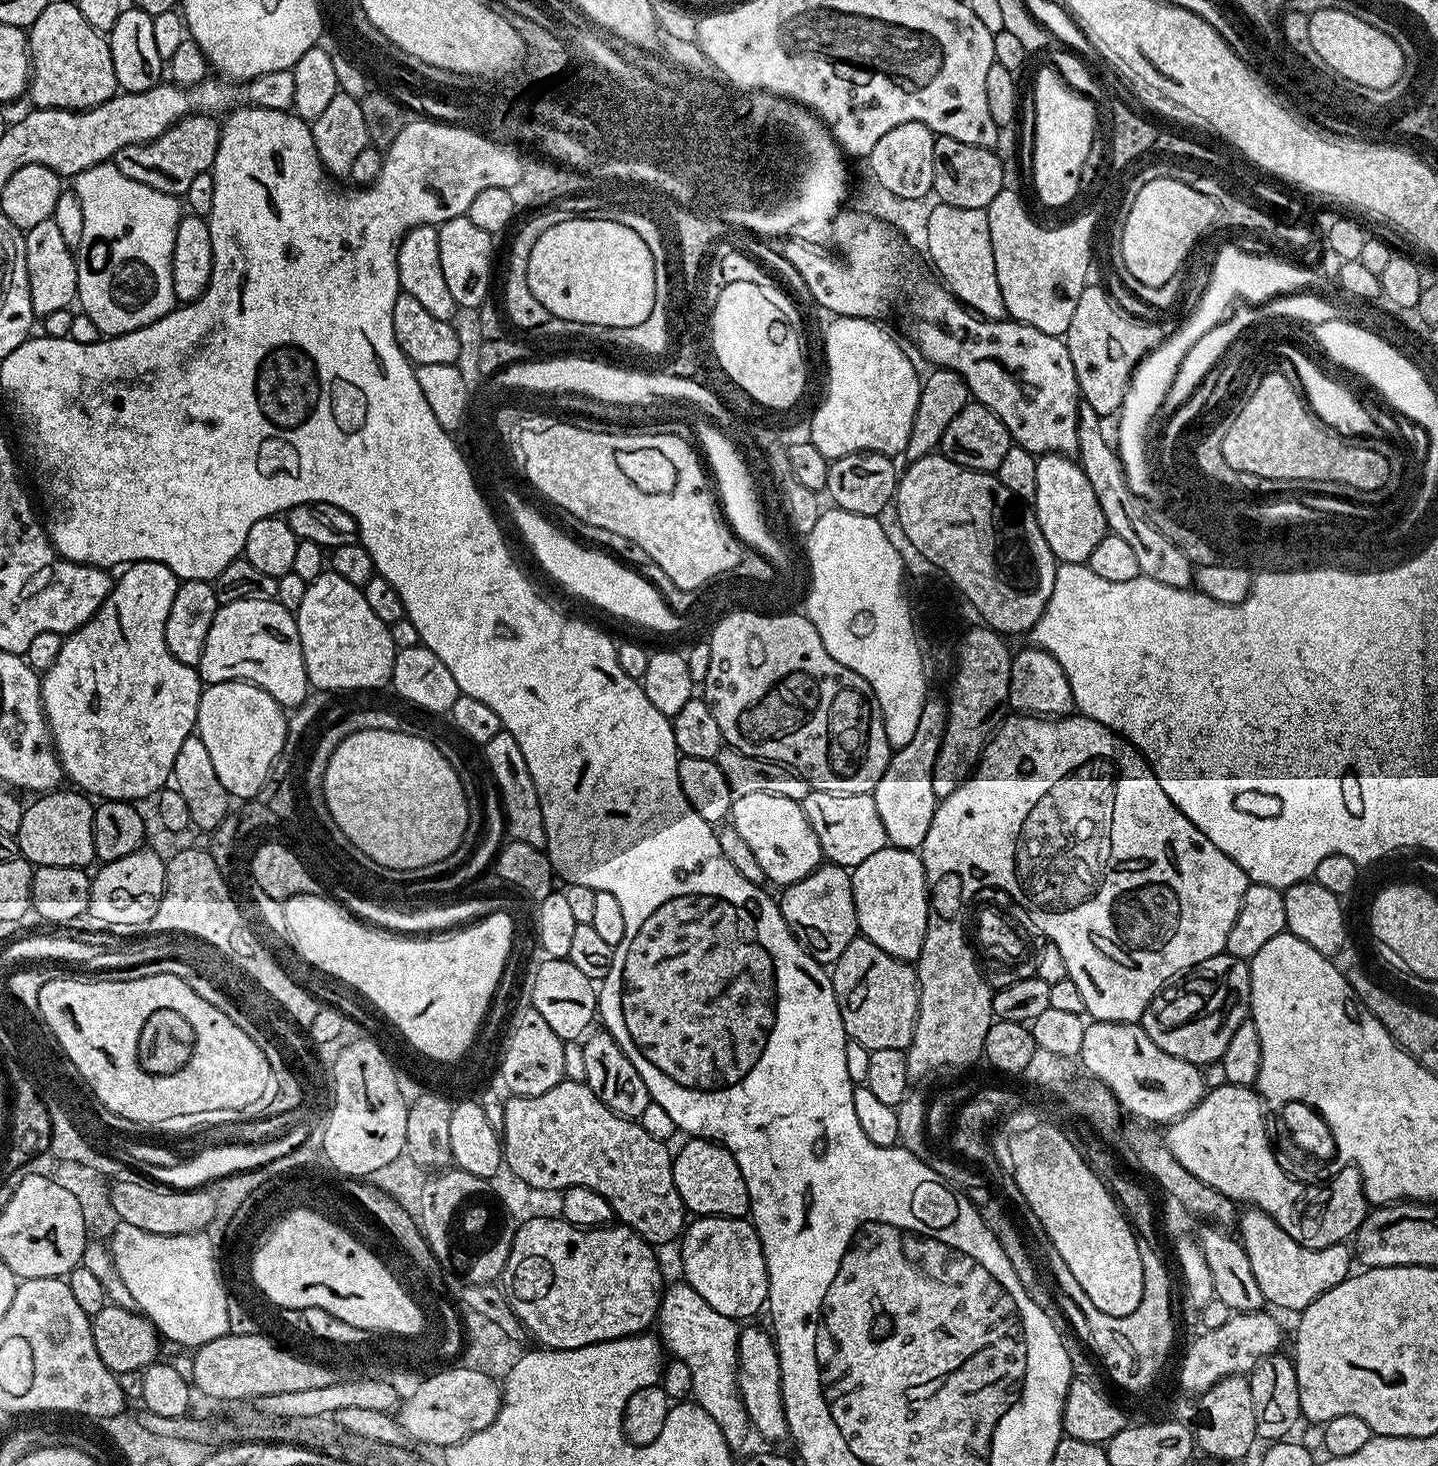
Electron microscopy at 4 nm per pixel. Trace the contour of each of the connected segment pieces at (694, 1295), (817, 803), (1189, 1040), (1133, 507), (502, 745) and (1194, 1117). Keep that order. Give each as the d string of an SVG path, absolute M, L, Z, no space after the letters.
M672 1282L665 1287L660 1297L660 1315L658 1317L659 1339L663 1347L677 1360L684 1360L686 1366L690 1368L691 1381L693 1382L691 1399L701 1407L714 1422L718 1424L722 1434L726 1438L729 1448L739 1450L750 1436L750 1421L744 1403L740 1397L740 1387L738 1386L737 1368L740 1366L740 1328L737 1321L730 1319L726 1314L718 1314L698 1290L694 1290L686 1282Z
M812 790L802 803L806 822L810 822L810 830L818 834L820 855L827 863L840 864L851 870L866 862L870 854L878 854L878 850L889 847L886 826L882 824L878 806L871 794L839 796L833 792Z
M1227 954L1206 958L1182 978L1169 980L1159 994L1146 1006L1140 1027L1146 1030L1150 1042L1174 1058L1182 1058L1197 1066L1219 1062L1226 1054L1226 1045L1234 1030L1249 1019L1250 970L1249 961Z
M1081 403L1078 418L1078 463L1086 478L1090 478L1090 486L1094 486L1098 506L1102 506L1102 514L1106 514L1109 533L1122 538L1134 549L1141 576L1149 576L1154 582L1162 582L1162 586L1191 589L1194 584L1193 563L1149 520L1145 505L1128 485L1119 451L1114 447L1113 441L1112 444L1108 441L1104 424L1105 421L1096 413L1094 406Z
M502 730L494 734L490 742L482 745L482 752L488 759L488 768L496 779L500 800L504 803L504 820L508 823L509 832L507 835L535 848L544 848L548 843L548 835L542 818L542 806L538 802L538 790L534 786L534 778L530 778L530 770L526 766L526 758L522 758L518 742L514 742L512 735Z
M1223 1084L1207 1089L1196 1107L1181 1120L1167 1125L1164 1141L1170 1154L1182 1162L1194 1178L1241 1205L1261 1208L1294 1238L1294 1242L1307 1248L1325 1248L1351 1241L1370 1211L1360 1172L1344 1166L1333 1178L1332 1188L1291 1180L1272 1153L1264 1111L1265 1105L1252 1088Z

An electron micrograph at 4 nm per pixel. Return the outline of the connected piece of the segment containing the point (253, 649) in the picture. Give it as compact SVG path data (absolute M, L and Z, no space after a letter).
M276 599L219 605L210 634L206 634L198 671L205 685L231 680L256 684L285 710L299 707L310 691L295 615Z

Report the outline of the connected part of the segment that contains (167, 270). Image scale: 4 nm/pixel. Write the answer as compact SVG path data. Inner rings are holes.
M112 162L90 166L76 175L74 184L76 196L82 202L82 242L74 249L79 311L88 315L105 337L133 332L171 312L177 303L172 285L172 255L182 215L181 201L162 190L134 182L134 178L126 178Z

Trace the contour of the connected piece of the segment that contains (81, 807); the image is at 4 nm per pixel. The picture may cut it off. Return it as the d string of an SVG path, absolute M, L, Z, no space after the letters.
M53 790L33 799L36 801L25 807L22 814L22 826L16 831L15 835L20 847L20 856L33 866L62 866L63 868L87 869L89 867L88 863L93 863L96 860L94 830L92 829L94 804L85 793L79 790L64 791Z

